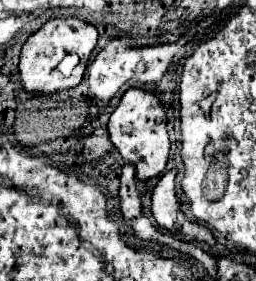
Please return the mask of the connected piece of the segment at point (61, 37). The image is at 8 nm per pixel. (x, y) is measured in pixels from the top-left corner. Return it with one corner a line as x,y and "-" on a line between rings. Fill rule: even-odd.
68,17
68,19
50,19
46,21
34,35
28,37
28,41
22,47
22,55
20,55
20,75
22,75
22,85
26,91
30,93
58,93
58,91
68,91
72,87
76,87
82,81
86,63
90,53
94,51
98,41
98,31
94,25
76,19
76,17
-
68,53
76,53
80,57
80,63
76,65
76,69
72,71
70,77
62,77
62,73
56,71
56,65
68,55

